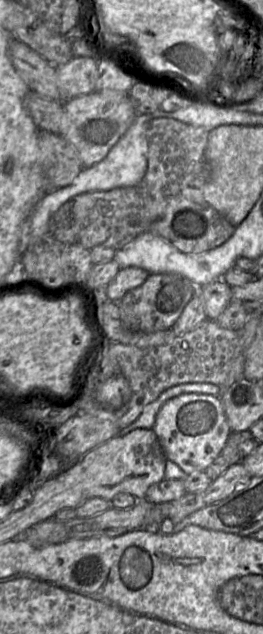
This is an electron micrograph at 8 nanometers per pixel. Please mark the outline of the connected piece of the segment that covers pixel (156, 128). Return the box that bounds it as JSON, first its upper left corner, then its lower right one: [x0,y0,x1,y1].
[50,118,236,253]

